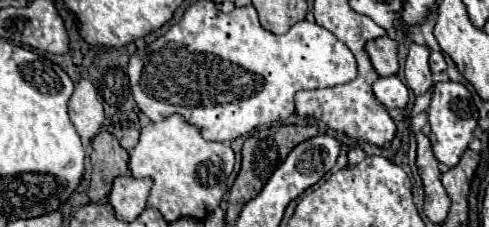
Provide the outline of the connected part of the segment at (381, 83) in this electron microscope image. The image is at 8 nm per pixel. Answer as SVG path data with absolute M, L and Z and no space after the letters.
M390 75L390 77L380 77L376 83L374 83L374 95L378 97L378 101L382 105L386 105L388 109L402 109L406 107L408 99L410 99L410 93L408 93L408 87L396 77L396 75Z

